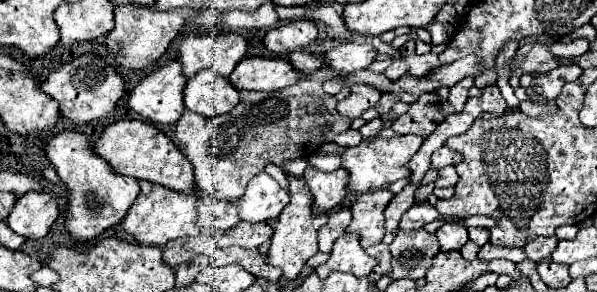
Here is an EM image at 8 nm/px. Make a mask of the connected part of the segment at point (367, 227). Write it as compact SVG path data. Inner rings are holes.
M388 189L368 191L356 199L356 203L350 207L352 211L352 223L348 231L356 231L360 235L360 243L364 249L370 245L382 243L386 229L384 229L384 209L388 207L390 199L394 197Z

